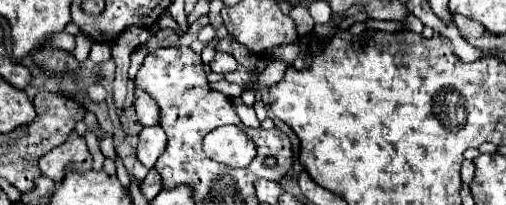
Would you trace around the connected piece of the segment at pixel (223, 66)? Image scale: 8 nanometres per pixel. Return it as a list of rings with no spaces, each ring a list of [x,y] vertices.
[[[218,51],[218,53],[214,55],[214,59],[210,61],[210,69],[212,69],[214,73],[220,73],[220,75],[232,73],[232,71],[236,71],[236,67],[238,67],[236,59],[234,59],[232,55],[228,55],[228,53],[222,53],[222,51]]]

